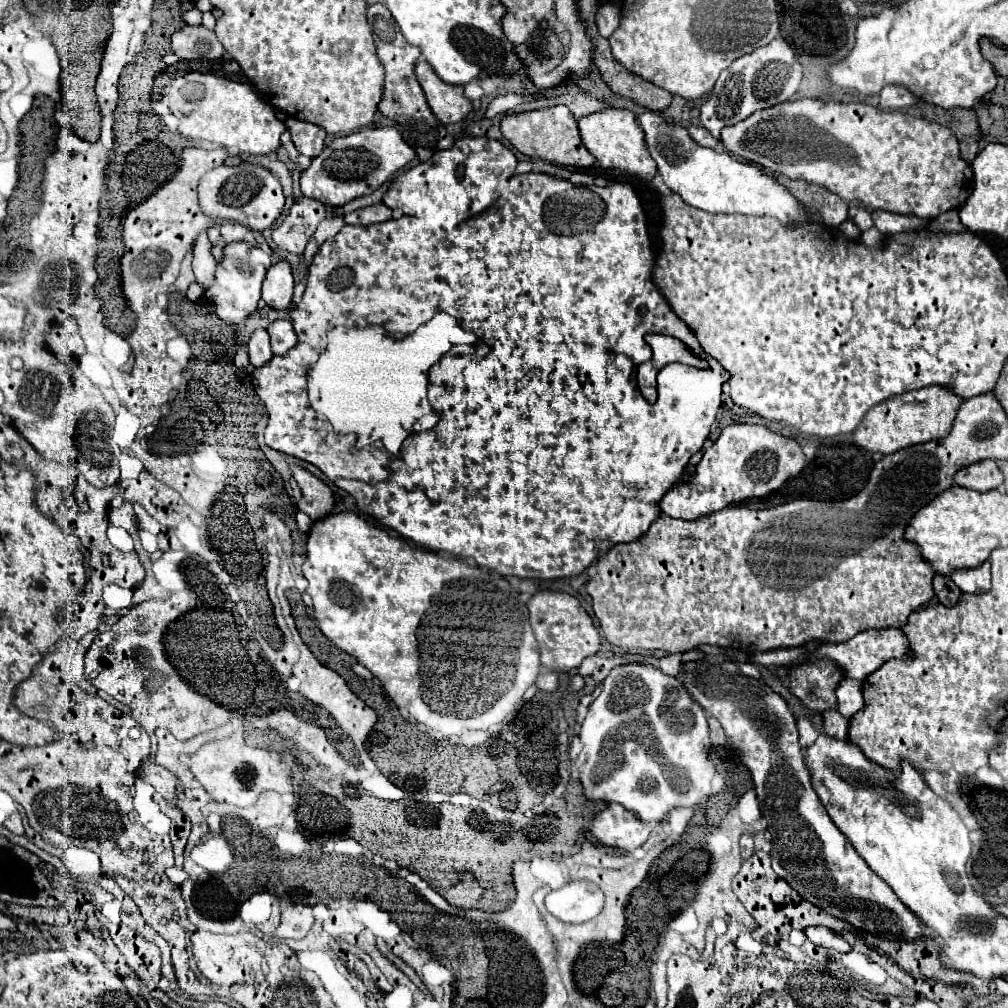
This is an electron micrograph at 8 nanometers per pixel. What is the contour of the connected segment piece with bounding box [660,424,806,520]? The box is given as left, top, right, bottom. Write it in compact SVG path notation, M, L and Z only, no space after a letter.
M730 424L722 430L714 446L704 452L692 480L668 490L660 502L660 508L672 518L696 520L730 504L744 502L746 498L770 494L788 478L798 476L804 466L806 458L802 446L794 438L770 432L762 424Z

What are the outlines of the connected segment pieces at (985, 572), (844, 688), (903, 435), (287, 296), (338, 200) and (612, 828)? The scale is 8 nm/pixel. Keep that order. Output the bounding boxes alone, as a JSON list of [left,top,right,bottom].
[[950,560,990,594],[836,678,864,718],[852,386,964,454],[262,262,294,312],[300,128,416,208],[590,804,648,850]]

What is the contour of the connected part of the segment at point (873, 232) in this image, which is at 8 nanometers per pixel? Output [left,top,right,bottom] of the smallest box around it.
[862,228,884,248]

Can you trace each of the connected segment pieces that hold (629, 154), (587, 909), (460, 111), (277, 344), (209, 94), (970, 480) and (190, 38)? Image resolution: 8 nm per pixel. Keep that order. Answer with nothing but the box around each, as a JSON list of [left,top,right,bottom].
[[578,108,656,180],[546,880,604,924],[414,56,472,124],[268,320,298,356],[165,72,286,156],[954,460,1004,492],[172,26,224,60]]

